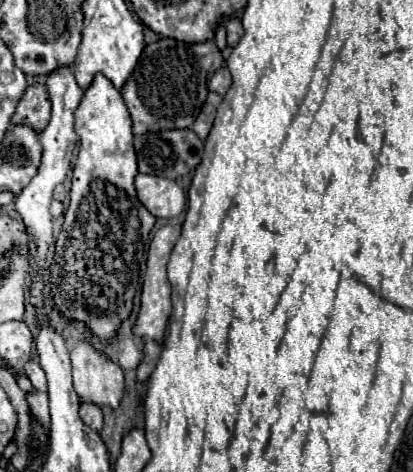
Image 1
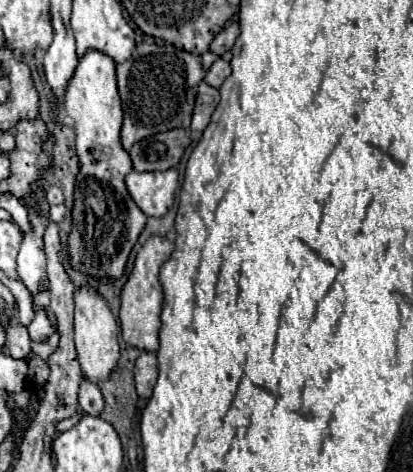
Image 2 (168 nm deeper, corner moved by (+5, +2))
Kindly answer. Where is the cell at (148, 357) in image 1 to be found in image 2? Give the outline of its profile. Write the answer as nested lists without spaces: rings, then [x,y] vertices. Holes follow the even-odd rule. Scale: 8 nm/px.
[[[141,351],[141,355],[135,361],[135,385],[137,385],[137,393],[143,399],[151,397],[153,385],[157,381],[157,357],[151,351]]]

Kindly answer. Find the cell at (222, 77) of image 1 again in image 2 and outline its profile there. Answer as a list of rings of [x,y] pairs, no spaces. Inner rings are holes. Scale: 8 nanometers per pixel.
[[[217,59],[217,61],[209,67],[209,71],[207,71],[207,75],[205,75],[205,81],[207,81],[209,85],[213,85],[213,87],[221,87],[221,83],[223,83],[229,75],[231,75],[229,63],[225,63],[223,59]]]

